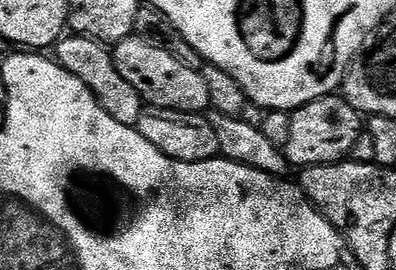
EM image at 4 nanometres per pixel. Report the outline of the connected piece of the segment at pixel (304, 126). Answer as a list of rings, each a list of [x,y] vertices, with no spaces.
[[[343,95],[323,96],[291,113],[290,139],[286,141],[284,157],[289,165],[303,170],[319,164],[338,164],[351,157],[354,142],[362,131],[362,116],[344,101]]]

